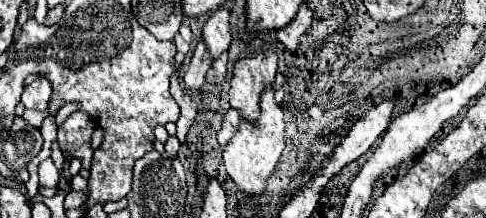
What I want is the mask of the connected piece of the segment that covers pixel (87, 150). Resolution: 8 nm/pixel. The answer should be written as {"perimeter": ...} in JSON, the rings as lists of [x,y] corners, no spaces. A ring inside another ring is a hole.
{"perimeter":[[[77,111],[71,113],[61,125],[59,125],[59,147],[65,155],[73,155],[83,163],[85,169],[91,167],[93,149],[91,149],[91,135],[93,135],[93,119],[89,119],[87,113]]]}

